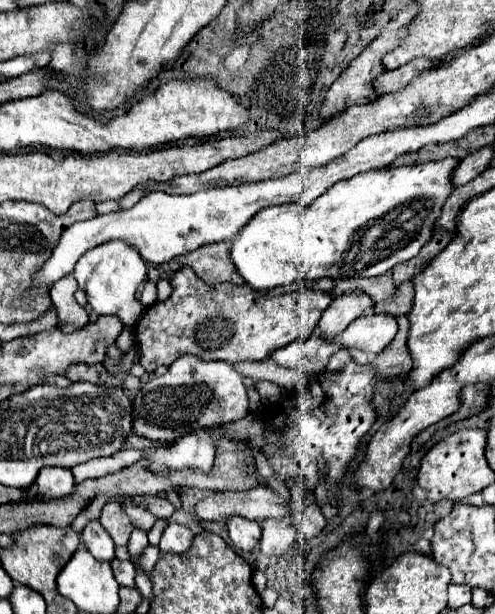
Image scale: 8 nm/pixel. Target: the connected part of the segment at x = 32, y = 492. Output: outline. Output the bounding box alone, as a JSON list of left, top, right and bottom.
[26,467,74,499]

